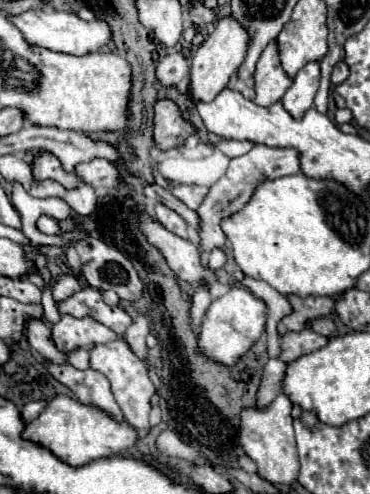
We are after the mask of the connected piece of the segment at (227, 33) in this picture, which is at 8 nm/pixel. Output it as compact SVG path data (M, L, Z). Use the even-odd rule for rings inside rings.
M231 15L221 17L215 31L207 37L207 41L203 41L203 45L197 49L195 57L191 59L191 75L189 75L189 79L191 79L191 83L189 83L191 97L195 101L211 101L211 99L215 99L215 95L229 83L231 75L245 61L247 47L249 47L247 29Z

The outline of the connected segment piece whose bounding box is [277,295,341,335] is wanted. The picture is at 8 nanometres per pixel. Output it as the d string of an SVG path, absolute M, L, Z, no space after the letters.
M287 295L287 301L291 303L293 311L291 315L283 317L277 325L279 335L285 335L289 331L303 331L309 327L309 321L317 317L327 317L335 315L335 303L341 295L337 297L297 297L297 295Z

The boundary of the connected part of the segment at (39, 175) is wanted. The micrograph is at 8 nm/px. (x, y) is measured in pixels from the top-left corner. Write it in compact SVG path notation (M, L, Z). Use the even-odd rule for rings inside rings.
M37 153L31 161L31 171L33 171L33 179L35 181L45 181L45 179L51 179L51 181L57 181L61 183L67 191L69 189L77 189L81 185L81 179L77 177L75 171L65 171L59 163L59 159L51 153Z

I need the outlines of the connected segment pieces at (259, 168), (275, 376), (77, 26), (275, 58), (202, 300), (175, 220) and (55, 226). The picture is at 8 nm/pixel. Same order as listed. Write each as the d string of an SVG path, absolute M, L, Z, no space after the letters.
M255 145L249 153L237 157L237 159L231 159L225 175L217 183L211 185L205 201L197 209L197 215L199 215L199 249L203 253L209 253L211 249L225 245L227 239L219 227L221 219L239 211L249 201L255 187L263 179L277 179L277 177L285 177L285 175L293 175L293 173L299 173L299 153L291 147Z
M269 359L265 363L263 375L261 375L261 385L257 391L257 401L255 401L257 409L267 407L275 399L275 395L279 395L283 377L285 377L285 369L287 369L287 363L279 361L279 359Z
M31 9L31 11L25 11L23 15L11 17L9 21L23 33L27 43L39 45L39 47L45 47L45 49L51 49L51 51L67 53L67 55L77 55L77 57L83 57L83 55L99 51L111 39L111 27L105 21L101 21L101 19L83 21L71 11Z
M271 41L265 51L261 53L255 69L255 103L269 107L271 103L279 101L287 87L291 87L293 79L283 71L279 61L279 47L277 41Z
M201 285L195 295L193 295L193 305L191 305L191 319L193 319L193 327L201 325L201 317L205 315L207 307L211 303L211 295L209 295L209 287Z
M157 203L157 205L155 205L155 217L161 219L159 223L161 223L165 229L169 229L171 233L175 233L177 237L185 237L185 239L189 237L187 223L185 223L173 209L165 207L163 203Z
M41 215L41 217L39 217L37 229L39 229L41 233L47 233L47 235L59 235L59 223L57 223L57 219L47 217L47 215Z

